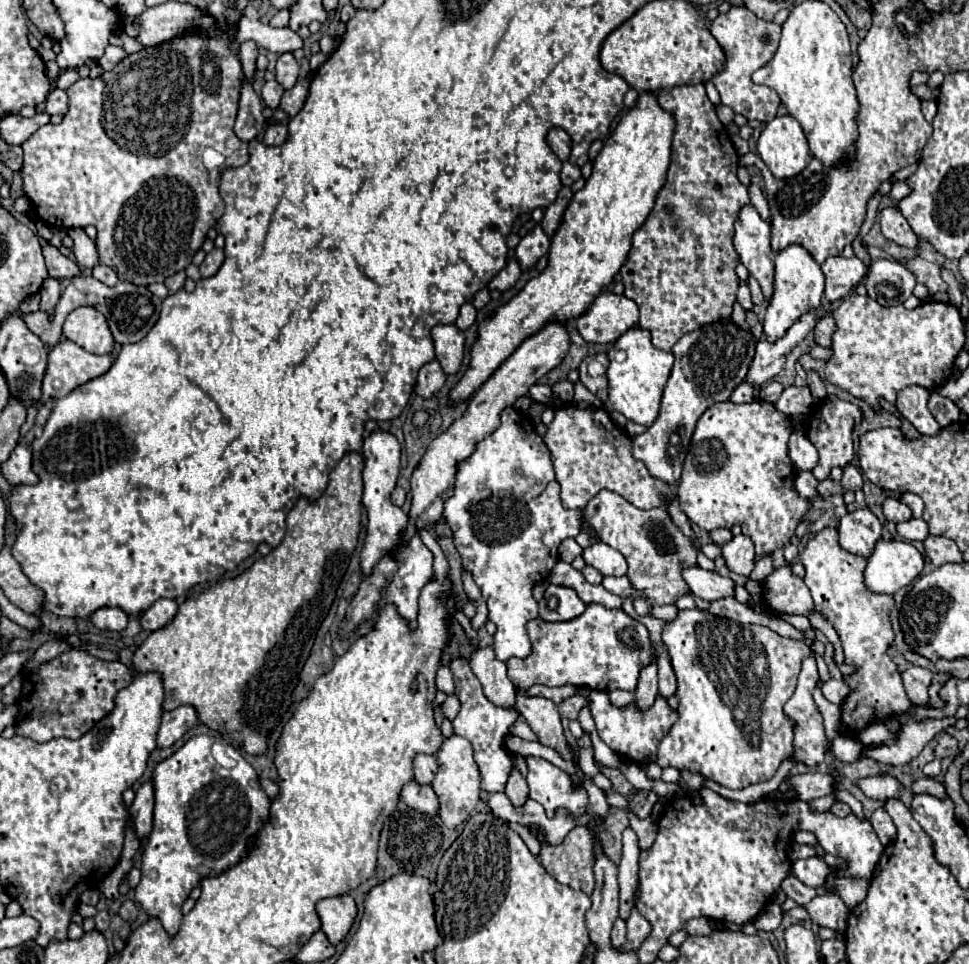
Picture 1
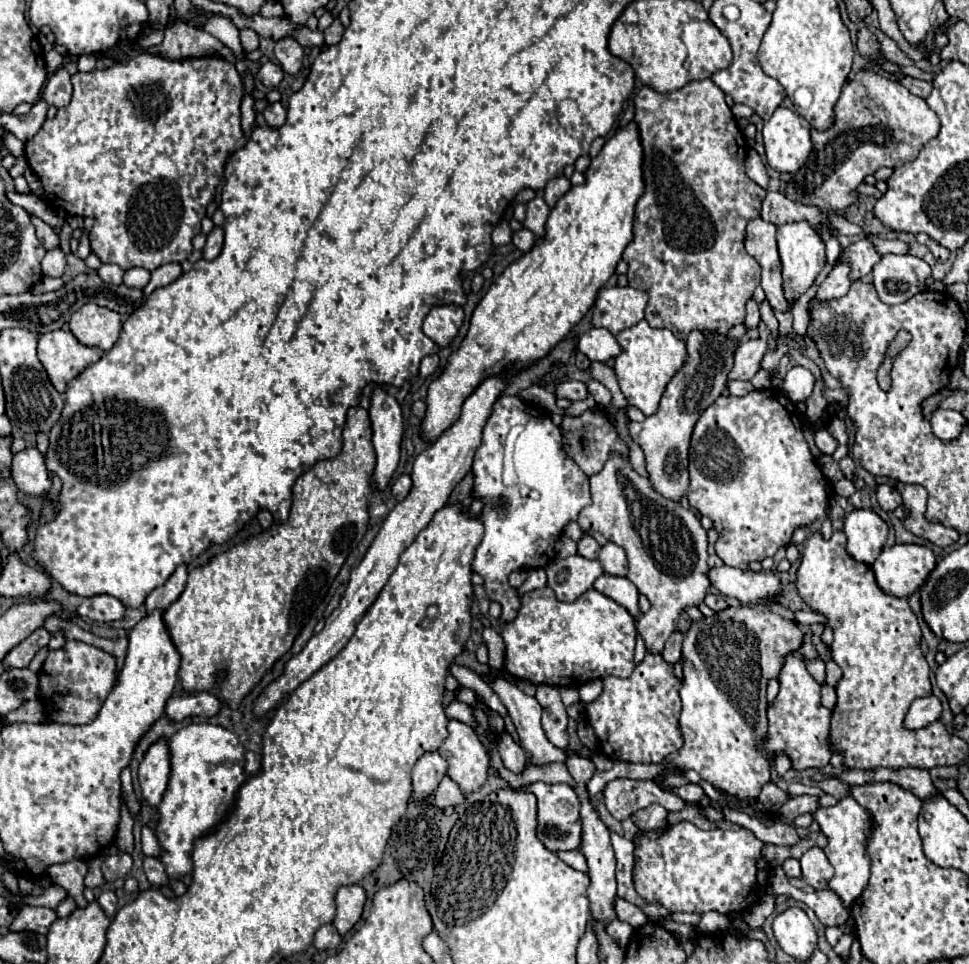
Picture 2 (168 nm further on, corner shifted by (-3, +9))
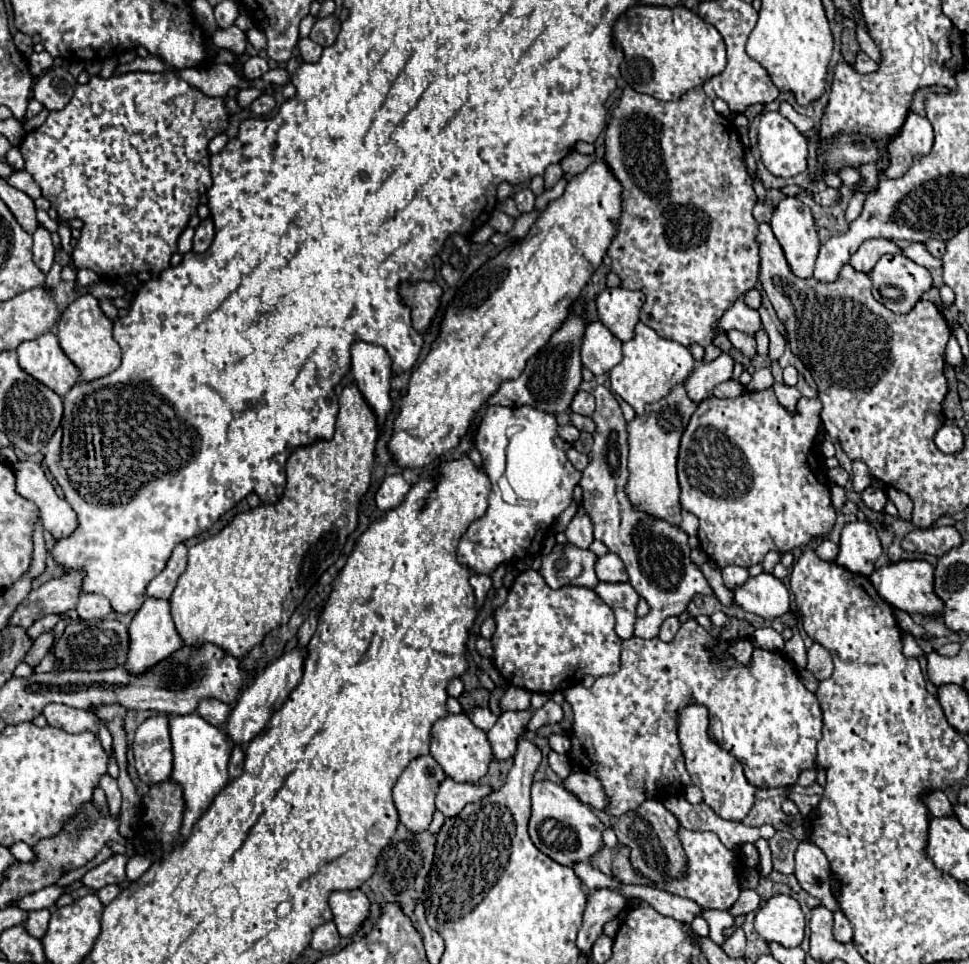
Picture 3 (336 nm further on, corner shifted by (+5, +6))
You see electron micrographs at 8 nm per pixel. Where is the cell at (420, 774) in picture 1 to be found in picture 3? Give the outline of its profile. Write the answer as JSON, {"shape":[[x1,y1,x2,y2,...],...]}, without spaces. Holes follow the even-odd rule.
{"shape":[[423,755,417,757,415,761,411,761,411,765,401,773,399,781,393,787,393,803,399,811,399,821,411,831,411,833,421,833,429,829,431,817,435,813,435,793,441,785,441,781,445,779,445,771,441,769,441,765,431,757,431,755]]}

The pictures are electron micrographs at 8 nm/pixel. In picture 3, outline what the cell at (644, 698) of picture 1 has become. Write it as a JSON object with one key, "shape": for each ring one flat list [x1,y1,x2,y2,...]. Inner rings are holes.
{"shape":[[599,385,593,391,593,397,597,401,597,409,591,415,597,429,593,433,595,443,589,453,589,465,583,471,581,487,583,487,583,503,581,507,587,507,587,513,593,519,595,525,595,539,603,541,611,553,619,555,621,561,627,567,629,581,635,587,635,591,649,603,651,611,643,619,637,619,635,623,635,635,641,639,653,639,659,633,659,627,663,619,669,615,681,615,693,595,713,595,713,589,709,587,707,579,689,559,689,545,687,545,687,533,683,533,679,527,669,525,667,521,651,519,649,515,635,511,625,495,627,485,627,431,625,431,625,419,621,413,621,407,613,393]]}

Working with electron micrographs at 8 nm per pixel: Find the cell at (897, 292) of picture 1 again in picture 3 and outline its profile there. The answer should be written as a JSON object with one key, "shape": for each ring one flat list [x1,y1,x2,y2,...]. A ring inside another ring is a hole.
{"shape":[[883,255,871,271,871,281,873,281,873,297,899,315,909,313,921,299,921,295,933,287,931,273,903,255]]}

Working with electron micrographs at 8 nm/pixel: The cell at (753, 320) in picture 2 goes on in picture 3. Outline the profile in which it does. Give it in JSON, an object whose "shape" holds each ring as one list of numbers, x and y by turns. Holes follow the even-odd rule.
{"shape":[[729,331,727,337,733,343,733,347,739,349,745,357,749,359,755,357,755,339,751,339,751,335,743,335,741,331]]}

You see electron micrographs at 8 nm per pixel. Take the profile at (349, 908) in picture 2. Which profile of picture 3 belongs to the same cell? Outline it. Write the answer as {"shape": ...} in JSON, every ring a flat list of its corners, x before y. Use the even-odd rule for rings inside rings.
{"shape":[[359,889,355,891,335,891,329,897,333,911,333,923,341,937,351,937,369,917,369,899]]}

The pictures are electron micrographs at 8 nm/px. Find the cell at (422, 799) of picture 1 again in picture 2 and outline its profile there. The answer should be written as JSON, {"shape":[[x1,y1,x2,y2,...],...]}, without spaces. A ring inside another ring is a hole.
{"shape":[[443,776,443,780,439,782,439,786,429,796,431,806,437,806,441,810,447,808,447,806,457,806,463,800,465,800,463,792,459,792,459,786,449,776]]}

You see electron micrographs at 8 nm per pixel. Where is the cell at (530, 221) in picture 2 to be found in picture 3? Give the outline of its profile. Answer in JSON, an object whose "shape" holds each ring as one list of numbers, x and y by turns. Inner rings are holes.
{"shape":[[525,187,515,193,515,203,517,203,519,211,531,211,535,207,535,195,531,193,529,187]]}

